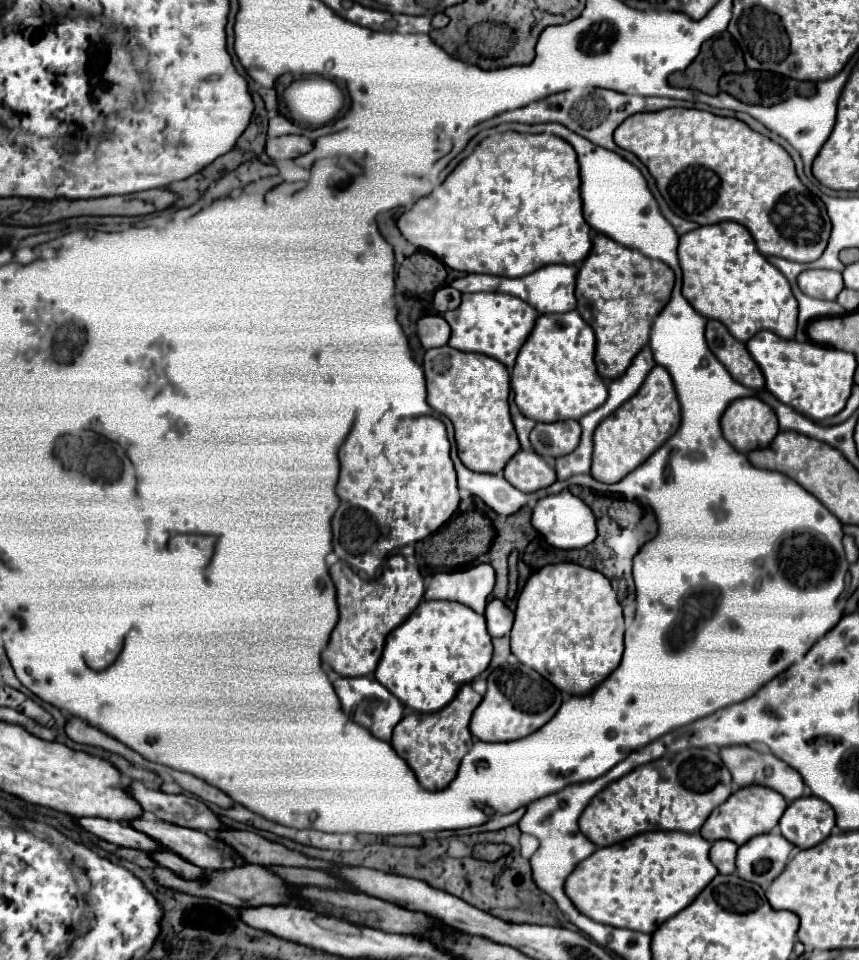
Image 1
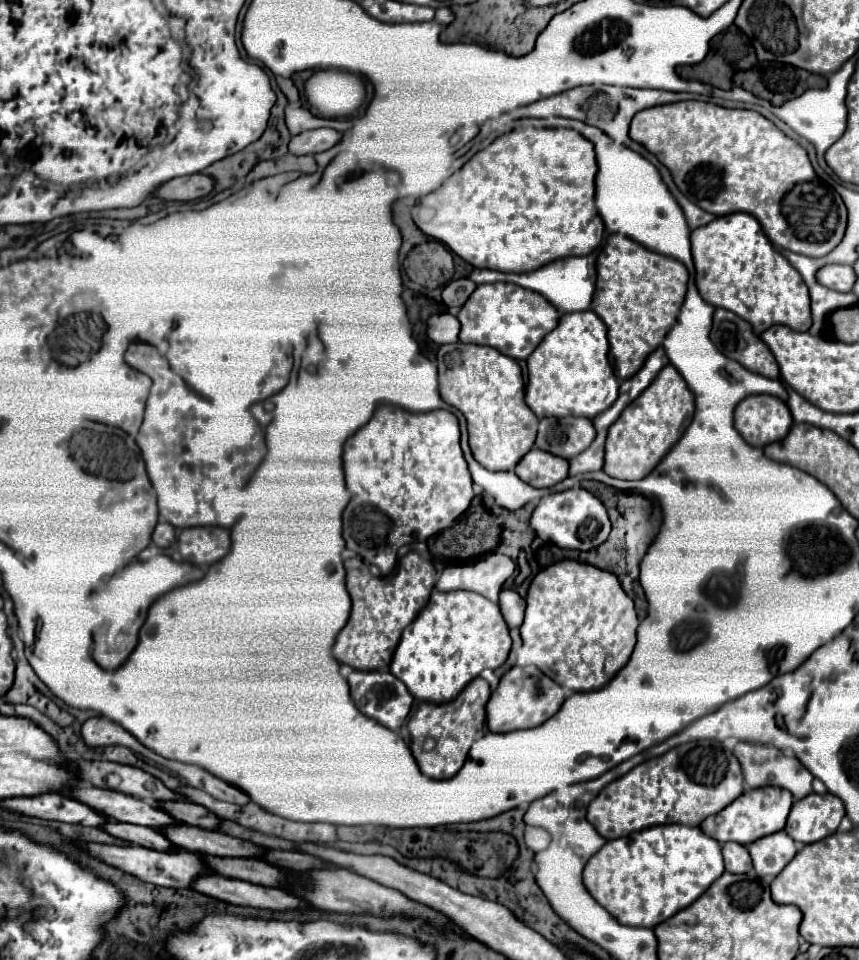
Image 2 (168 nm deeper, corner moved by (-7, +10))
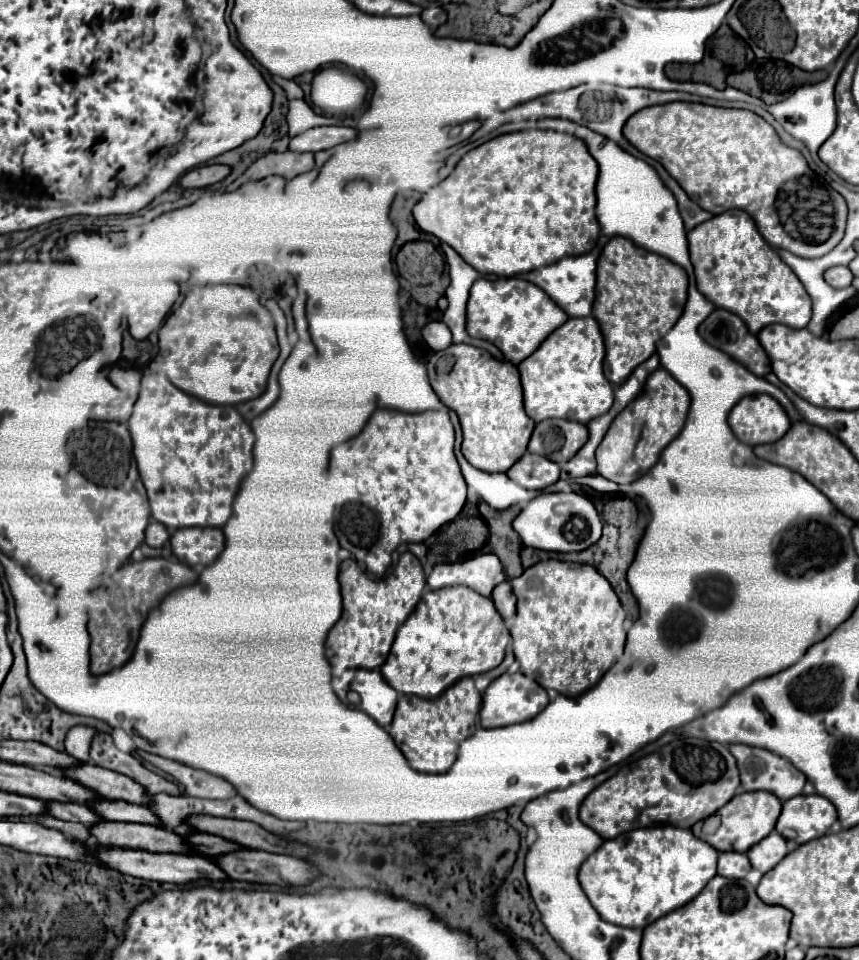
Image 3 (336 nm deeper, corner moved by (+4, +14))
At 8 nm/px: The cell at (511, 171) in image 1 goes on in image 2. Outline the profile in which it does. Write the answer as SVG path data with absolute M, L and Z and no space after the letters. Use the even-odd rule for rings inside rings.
M512 130L474 154L410 214L426 236L444 242L474 268L532 272L556 258L586 256L602 244L604 222L594 202L596 172L594 144L576 130Z

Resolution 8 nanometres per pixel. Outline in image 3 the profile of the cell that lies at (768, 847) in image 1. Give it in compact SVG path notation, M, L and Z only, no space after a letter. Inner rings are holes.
M773 830L767 838L763 838L761 842L753 844L753 848L749 848L747 858L753 868L765 874L771 868L775 868L785 858L785 854L787 854L787 840Z

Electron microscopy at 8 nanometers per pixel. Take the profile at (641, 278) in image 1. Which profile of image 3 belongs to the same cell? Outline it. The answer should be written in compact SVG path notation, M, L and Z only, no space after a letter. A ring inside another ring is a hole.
M613 236L599 260L597 260L597 286L593 302L593 318L599 322L601 334L605 338L605 376L613 384L621 384L641 362L645 362L653 352L661 336L665 336L683 312L687 300L687 274L685 270L665 256L653 254L645 248L637 248L629 238Z

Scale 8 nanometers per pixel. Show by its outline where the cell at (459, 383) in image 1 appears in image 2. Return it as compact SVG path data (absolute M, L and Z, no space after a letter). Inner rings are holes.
M456 342L440 346L436 366L442 400L460 410L468 422L474 458L494 472L512 470L534 448L538 432L538 418L524 402L524 378L518 362L490 346Z

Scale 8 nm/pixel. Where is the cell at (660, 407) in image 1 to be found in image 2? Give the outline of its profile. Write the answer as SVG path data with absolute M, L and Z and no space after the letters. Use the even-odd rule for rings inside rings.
M672 364L664 366L660 374L654 378L654 382L632 404L628 404L620 418L610 426L606 438L604 472L620 480L642 480L682 438L684 430L692 422L692 416L694 394L688 390L686 382Z

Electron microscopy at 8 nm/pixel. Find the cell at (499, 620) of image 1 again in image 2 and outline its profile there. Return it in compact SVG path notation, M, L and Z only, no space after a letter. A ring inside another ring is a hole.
M502 590L498 604L500 604L500 610L502 610L508 626L520 628L524 622L524 610L526 610L524 598L520 598L520 594L514 590Z

